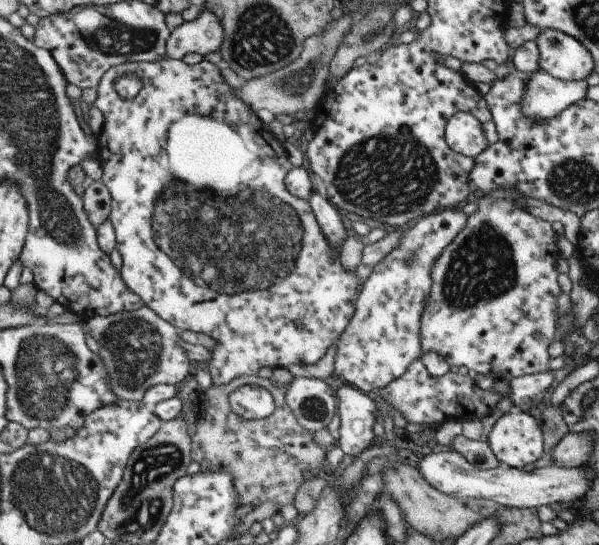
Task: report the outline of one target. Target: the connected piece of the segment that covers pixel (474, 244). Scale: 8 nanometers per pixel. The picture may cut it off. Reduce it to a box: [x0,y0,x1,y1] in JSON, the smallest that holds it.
[420,189,561,382]

